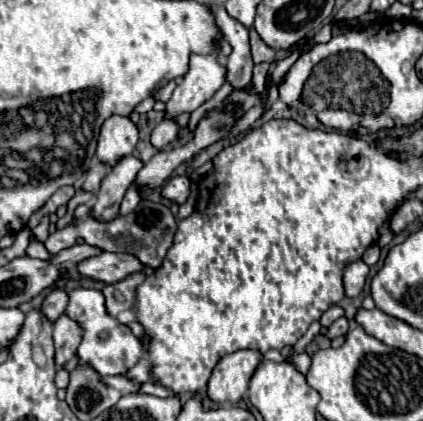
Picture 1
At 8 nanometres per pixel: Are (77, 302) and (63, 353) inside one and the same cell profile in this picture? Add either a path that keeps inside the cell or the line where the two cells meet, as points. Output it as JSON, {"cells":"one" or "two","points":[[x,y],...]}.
{"cells":"two","points":[[65,312],[68,317],[79,323],[79,328],[82,328],[83,331],[82,342],[78,347],[76,359]]}

